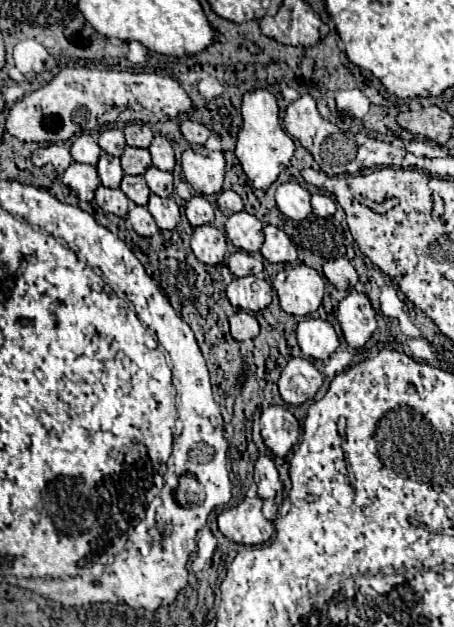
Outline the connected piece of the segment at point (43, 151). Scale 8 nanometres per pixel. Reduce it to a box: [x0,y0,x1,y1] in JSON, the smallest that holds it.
[32,143,72,175]

